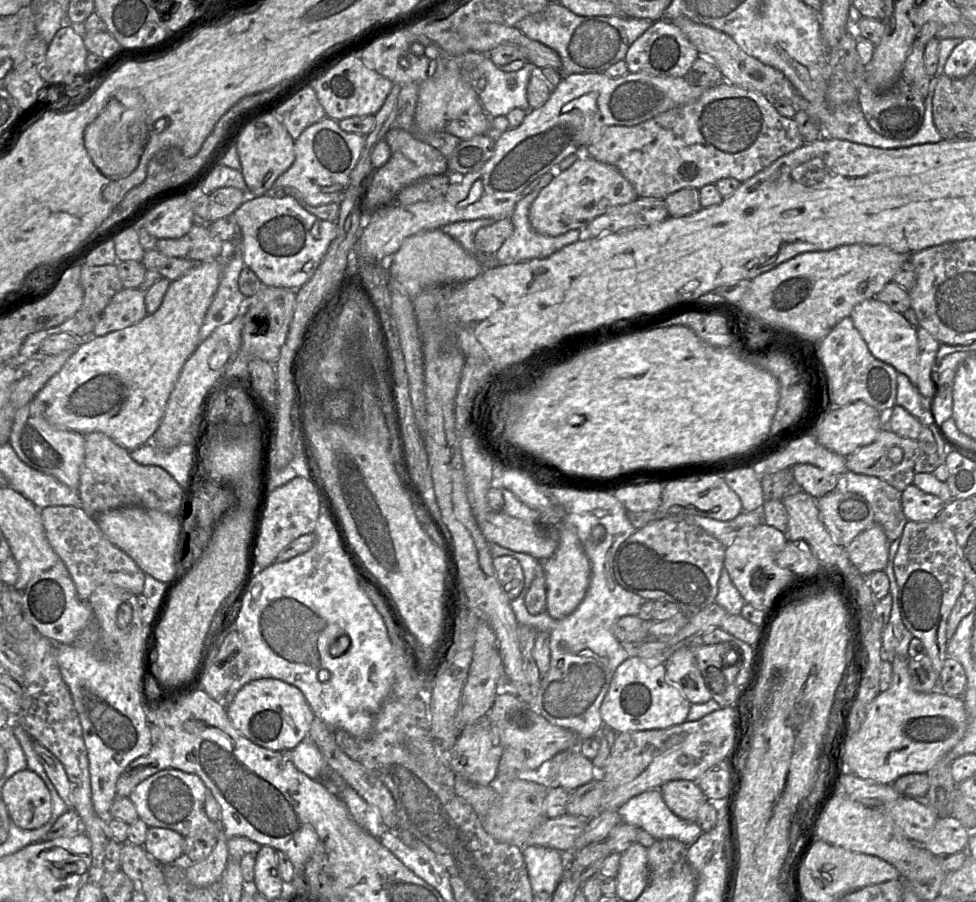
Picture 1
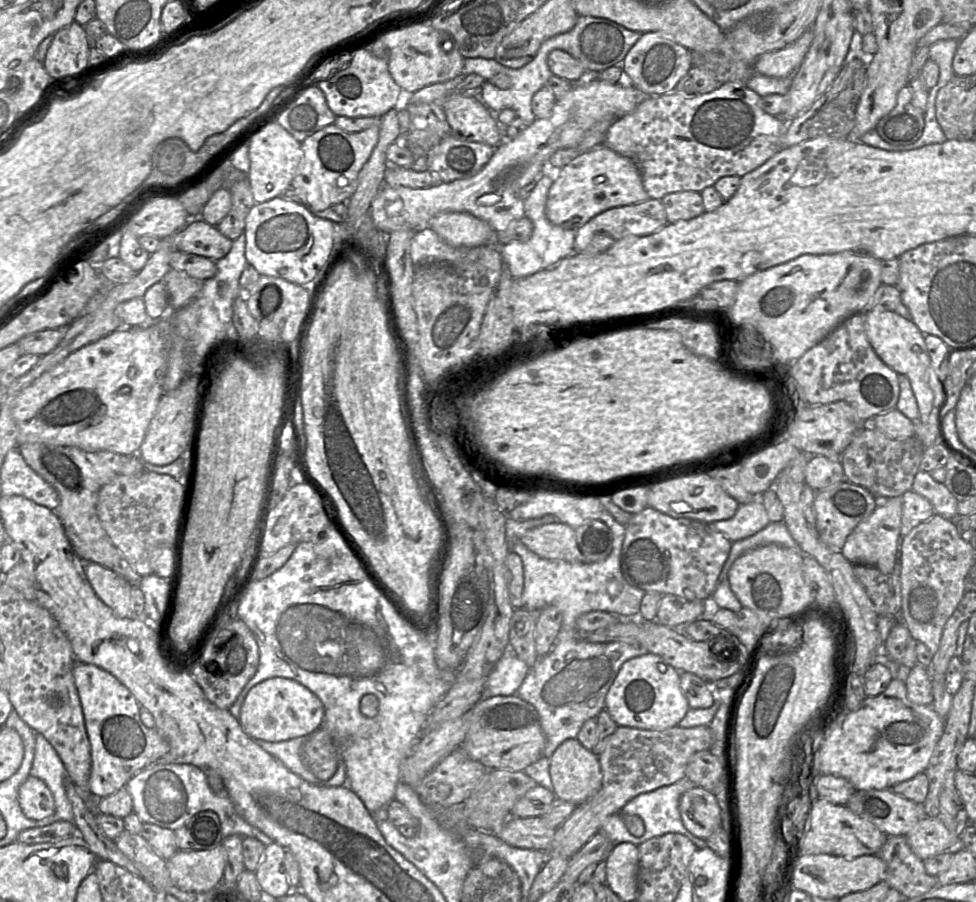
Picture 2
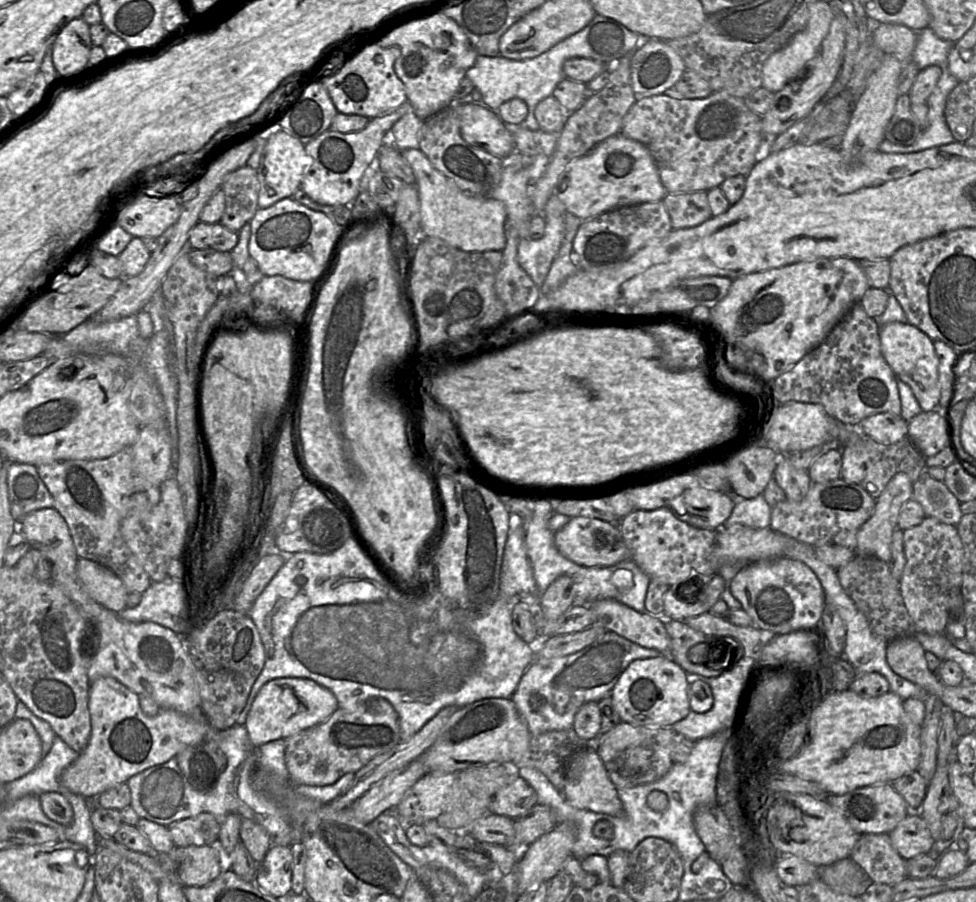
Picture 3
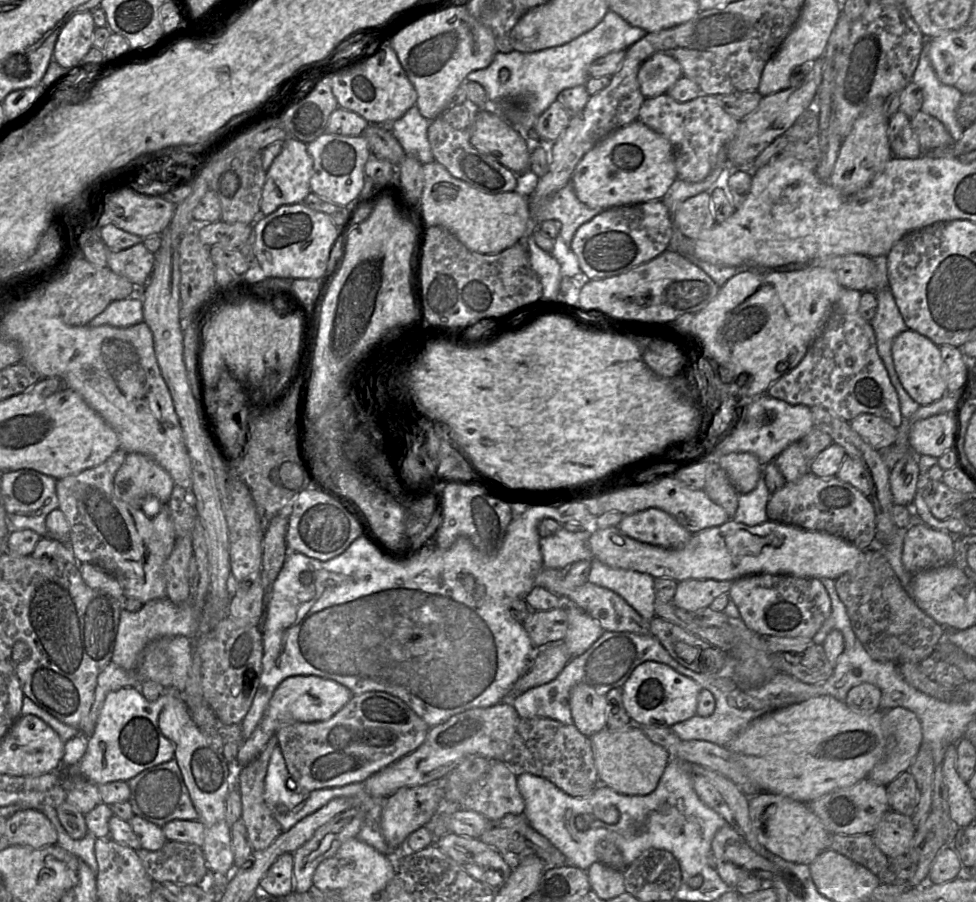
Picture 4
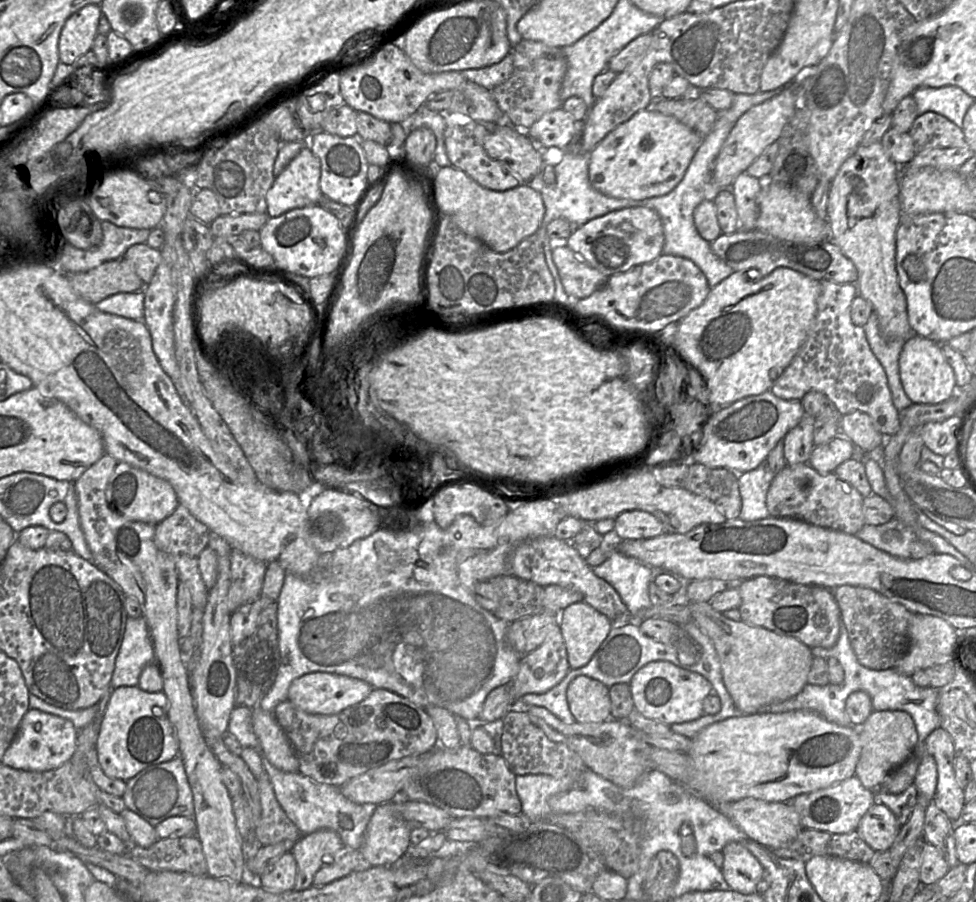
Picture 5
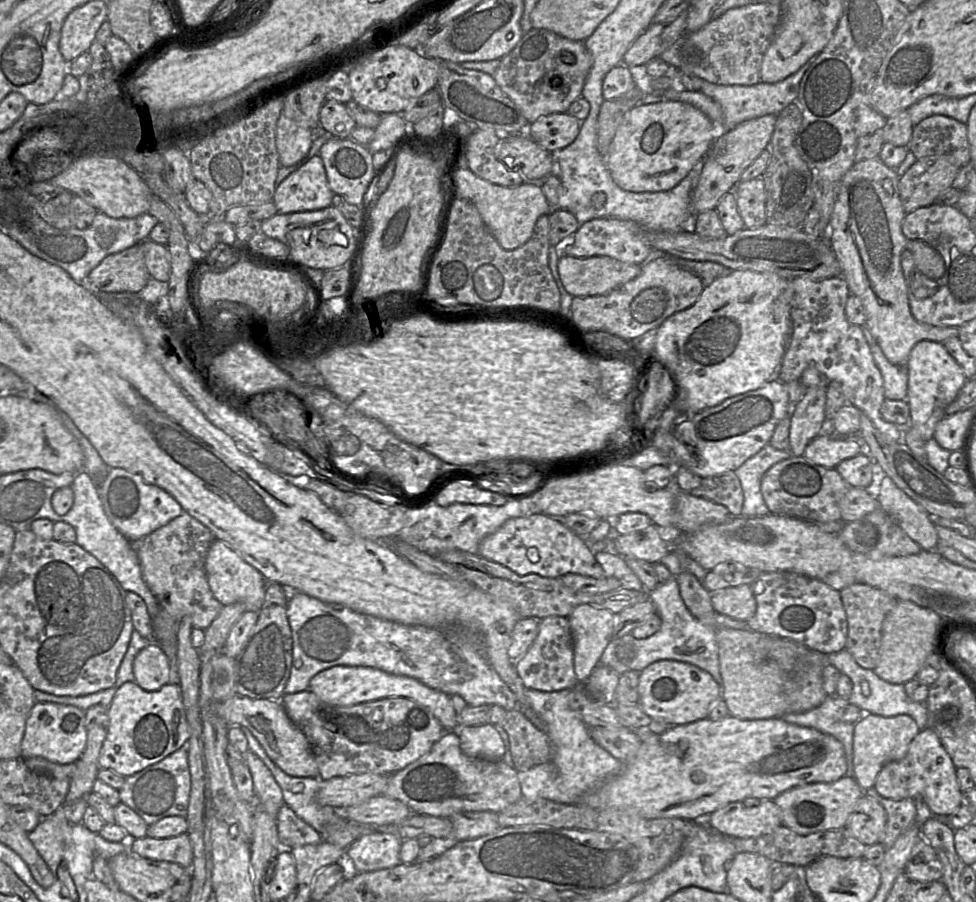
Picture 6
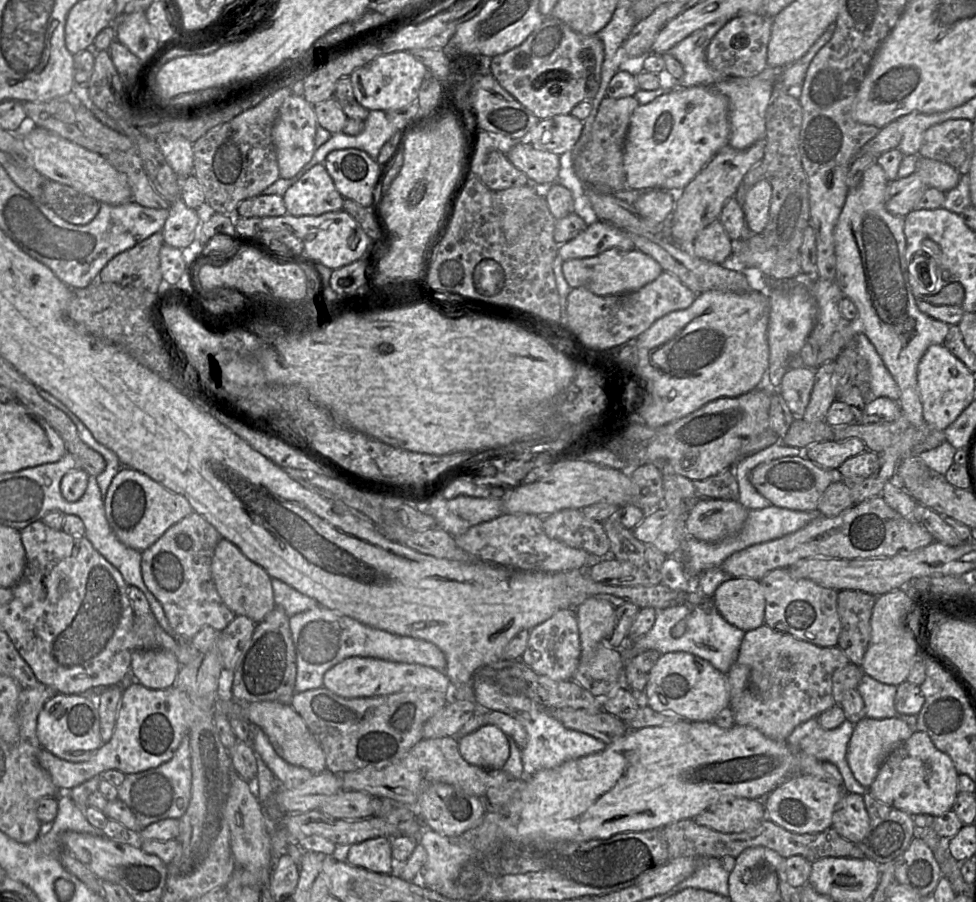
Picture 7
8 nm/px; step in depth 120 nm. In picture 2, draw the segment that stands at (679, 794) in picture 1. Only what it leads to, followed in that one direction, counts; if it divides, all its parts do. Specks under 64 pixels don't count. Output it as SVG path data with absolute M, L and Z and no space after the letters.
M696 786L681 796L679 811L685 828L704 840L722 823L721 809L716 797L701 787Z

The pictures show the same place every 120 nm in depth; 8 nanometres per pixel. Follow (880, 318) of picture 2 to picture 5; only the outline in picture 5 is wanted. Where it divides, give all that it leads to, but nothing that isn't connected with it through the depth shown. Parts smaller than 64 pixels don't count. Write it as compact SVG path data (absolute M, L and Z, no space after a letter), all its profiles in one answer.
M913 334L905 340L899 356L899 374L907 397L916 404L938 404L948 400L955 391L955 374L945 358L941 345Z

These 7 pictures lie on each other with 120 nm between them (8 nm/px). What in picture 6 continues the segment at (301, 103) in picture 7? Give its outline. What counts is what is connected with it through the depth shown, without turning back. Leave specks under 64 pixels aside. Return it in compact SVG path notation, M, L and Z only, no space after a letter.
M281 114L276 125L275 141L279 164L288 167L308 154L312 145L312 132L310 128L304 128Z

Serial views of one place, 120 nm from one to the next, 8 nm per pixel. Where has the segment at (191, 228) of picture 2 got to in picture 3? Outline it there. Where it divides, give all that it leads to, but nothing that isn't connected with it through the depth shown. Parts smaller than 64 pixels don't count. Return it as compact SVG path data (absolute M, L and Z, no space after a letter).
M199 221L189 232L188 247L231 252L238 240L238 232L227 229L221 223L208 224Z

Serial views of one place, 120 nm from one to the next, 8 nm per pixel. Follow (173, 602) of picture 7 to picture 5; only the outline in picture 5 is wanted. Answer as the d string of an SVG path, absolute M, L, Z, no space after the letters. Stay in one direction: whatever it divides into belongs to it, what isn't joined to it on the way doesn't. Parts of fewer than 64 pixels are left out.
M179 504L175 511L156 525L154 543L156 547L169 554L176 566L179 581L184 582L191 593L192 605L195 609L204 610L208 601L208 588L202 580L198 559L201 552L208 547L211 531L197 520L190 511Z

